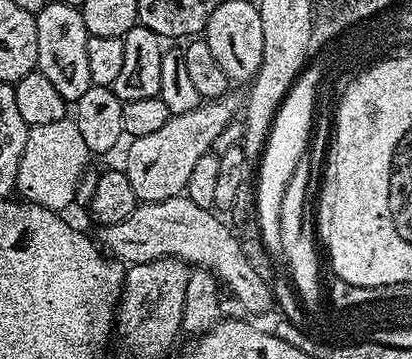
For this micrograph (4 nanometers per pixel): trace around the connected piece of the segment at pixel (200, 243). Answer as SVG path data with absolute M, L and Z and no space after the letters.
M186 196L157 200L156 202L139 202L135 211L125 220L106 223L102 227L98 241L102 249L110 257L124 264L146 264L158 258L180 258L195 268L210 270L224 287L231 289L231 294L251 314L263 314L273 306L273 286L266 278L262 278L247 259L246 253L239 251L239 242L231 235L231 230L215 215L215 212L193 204Z

